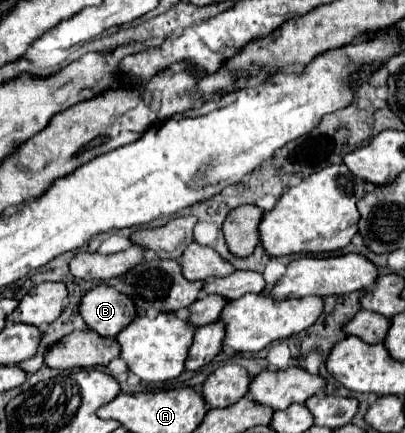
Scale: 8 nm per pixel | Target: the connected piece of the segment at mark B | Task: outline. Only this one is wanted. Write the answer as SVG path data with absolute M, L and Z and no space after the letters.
M99 284L93 286L79 302L81 316L89 330L99 336L115 336L135 318L135 304L115 288Z

